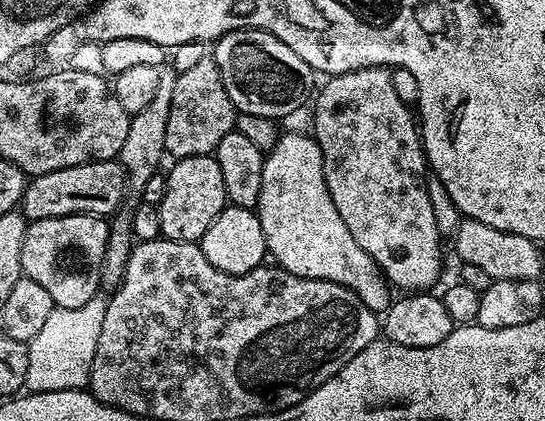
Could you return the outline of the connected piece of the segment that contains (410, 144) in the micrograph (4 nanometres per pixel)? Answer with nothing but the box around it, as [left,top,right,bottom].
[313,67,445,293]

